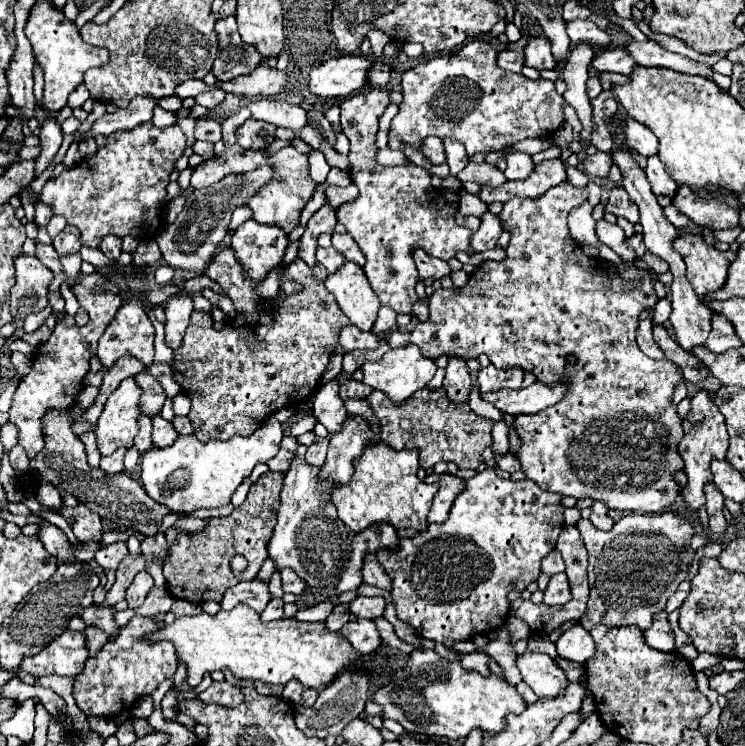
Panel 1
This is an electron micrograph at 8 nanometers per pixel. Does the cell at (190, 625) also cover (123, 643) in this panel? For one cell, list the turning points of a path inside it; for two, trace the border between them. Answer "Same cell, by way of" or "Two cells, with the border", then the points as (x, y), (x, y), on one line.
Two cells, with the border (163, 624), (160, 629), (145, 635), (145, 639), (148, 642), (173, 642), (179, 661)

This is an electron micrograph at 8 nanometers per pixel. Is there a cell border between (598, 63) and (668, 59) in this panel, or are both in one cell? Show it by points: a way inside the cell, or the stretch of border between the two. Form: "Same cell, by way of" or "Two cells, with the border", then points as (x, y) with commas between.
Two cells, with the border (634, 41), (627, 47), (627, 49), (629, 55), (632, 56), (633, 61), (636, 61), (639, 65)

